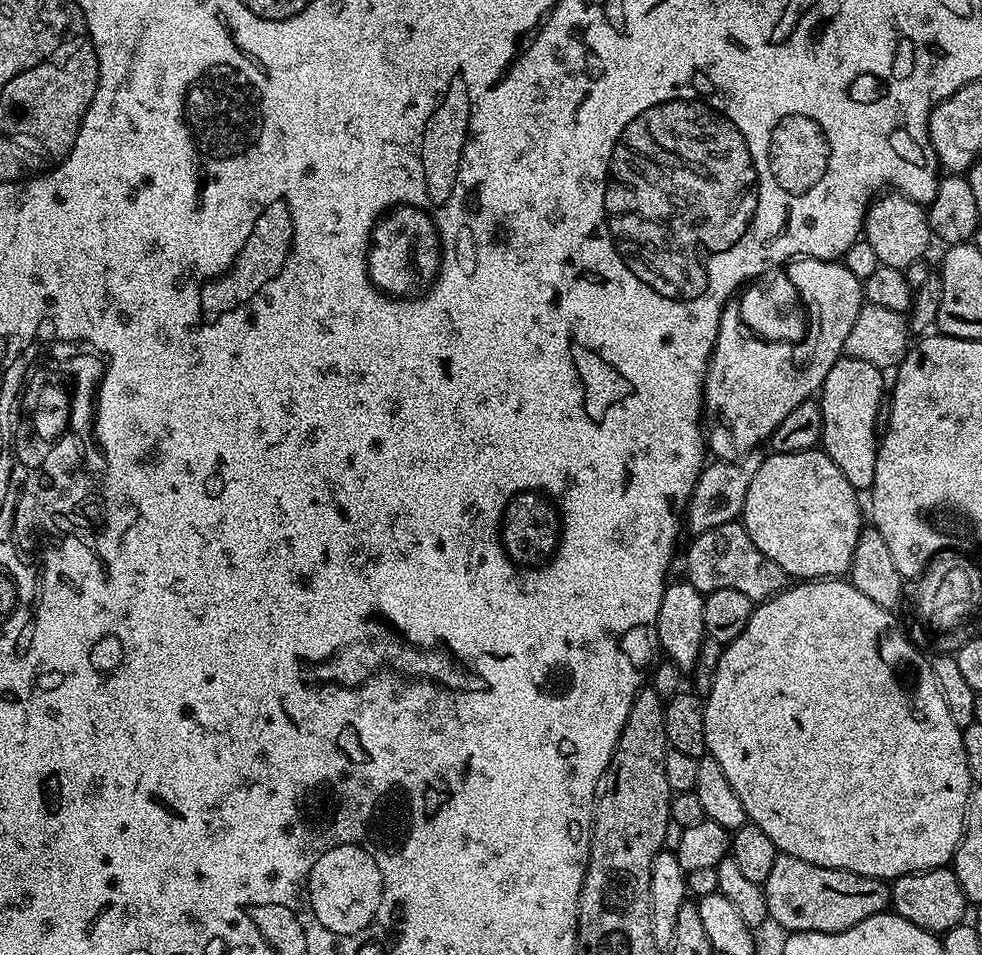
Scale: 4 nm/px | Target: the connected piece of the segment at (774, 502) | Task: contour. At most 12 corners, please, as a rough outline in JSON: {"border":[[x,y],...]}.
{"border":[[823,450],[768,454],[742,523],[800,582],[851,569],[858,489]]}

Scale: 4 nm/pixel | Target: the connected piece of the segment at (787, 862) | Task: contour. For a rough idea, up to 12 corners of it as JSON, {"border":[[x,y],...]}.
{"border":[[783,854],[762,887],[789,933],[850,930],[883,880]]}

